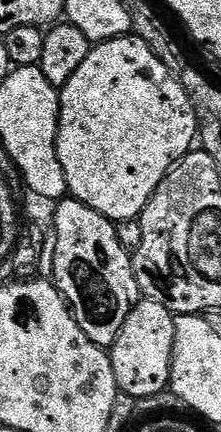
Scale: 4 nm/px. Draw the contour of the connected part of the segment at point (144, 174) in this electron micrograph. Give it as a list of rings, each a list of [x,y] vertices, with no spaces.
[[[138,34],[118,36],[107,40],[104,44],[97,44],[92,47],[89,58],[81,62],[81,67],[65,82],[65,86],[59,93],[59,133],[57,134],[57,158],[61,162],[61,170],[65,170],[65,182],[67,191],[74,199],[79,200],[85,206],[89,206],[97,214],[109,218],[112,222],[121,220],[138,220],[139,215],[145,210],[145,206],[153,198],[157,186],[171,173],[175,163],[188,152],[192,151],[197,140],[199,123],[195,117],[195,107],[191,105],[191,99],[183,89],[183,83],[175,73],[170,72],[164,66],[163,60],[153,54],[153,50],[147,45]]]

